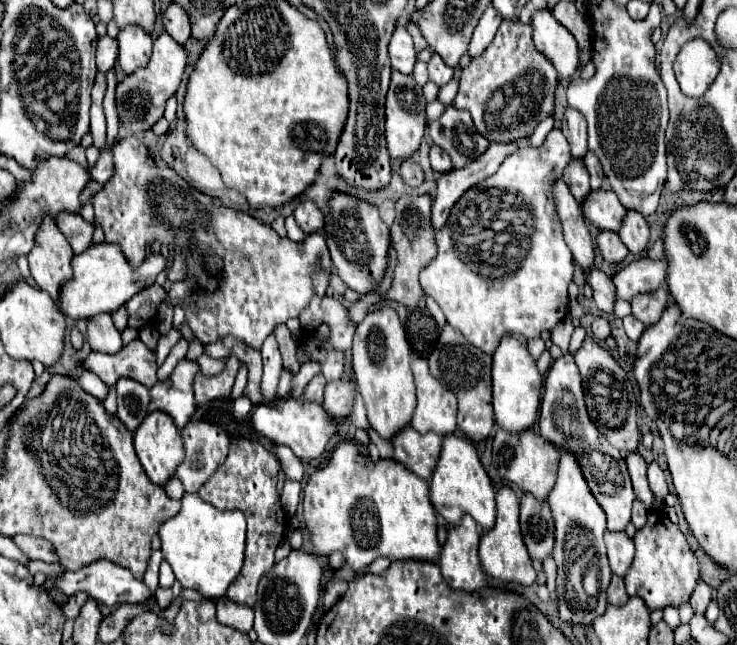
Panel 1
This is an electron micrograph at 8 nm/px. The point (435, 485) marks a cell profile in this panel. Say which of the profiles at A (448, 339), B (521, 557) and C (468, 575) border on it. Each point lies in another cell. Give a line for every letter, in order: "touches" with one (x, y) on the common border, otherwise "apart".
A: touches (466, 437)
B: touches (495, 511)
C: touches (469, 516)

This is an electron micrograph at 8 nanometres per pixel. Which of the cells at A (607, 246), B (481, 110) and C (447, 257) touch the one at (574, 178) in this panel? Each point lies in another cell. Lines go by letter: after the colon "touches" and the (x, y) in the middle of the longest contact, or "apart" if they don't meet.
A: apart
B: apart
C: touches (565, 167)

